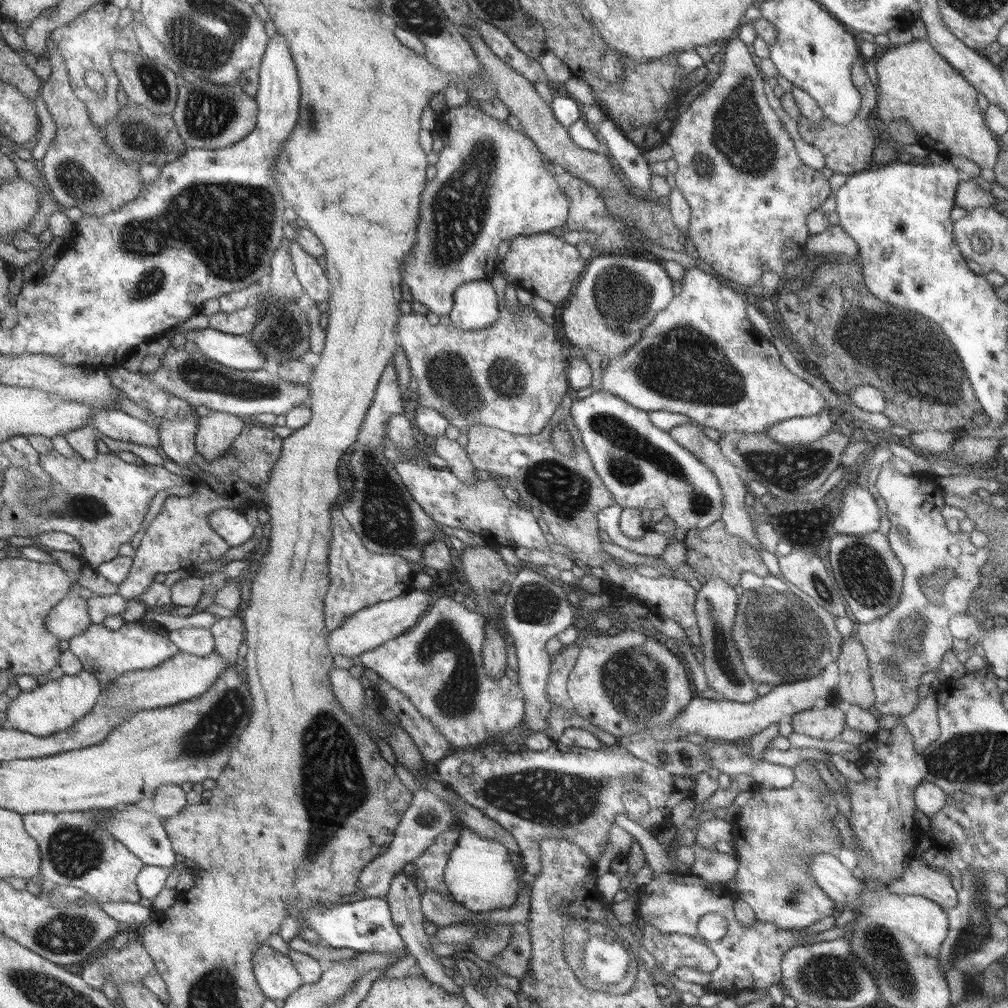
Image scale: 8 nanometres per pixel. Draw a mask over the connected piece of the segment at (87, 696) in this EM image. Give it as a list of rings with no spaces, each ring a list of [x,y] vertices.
[[[80,669],[74,676],[62,675],[60,678],[50,680],[46,684],[38,685],[32,691],[22,691],[12,699],[7,710],[12,726],[20,732],[29,732],[34,736],[50,736],[62,732],[76,723],[84,716],[90,714],[99,702],[101,682],[94,673]]]

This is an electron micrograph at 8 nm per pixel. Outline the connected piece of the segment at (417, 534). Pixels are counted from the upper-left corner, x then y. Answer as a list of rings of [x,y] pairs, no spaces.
[[[391,363],[383,373],[376,389],[376,398],[367,412],[363,427],[360,428],[359,440],[356,440],[350,452],[350,470],[354,484],[348,502],[344,500],[340,509],[362,538],[363,544],[372,552],[402,556],[410,562],[421,563],[426,544],[448,544],[449,536],[442,531],[442,525],[432,519],[422,505],[412,498],[408,486],[399,473],[396,474],[395,465],[392,466],[382,454],[382,448],[386,447],[383,437],[387,436],[388,418],[394,414],[404,414],[401,386],[398,384],[399,380],[396,380],[394,368]]]

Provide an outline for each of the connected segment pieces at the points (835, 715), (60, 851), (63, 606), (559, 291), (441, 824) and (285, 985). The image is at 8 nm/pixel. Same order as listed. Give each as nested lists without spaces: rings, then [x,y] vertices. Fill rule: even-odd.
[[[829,704],[821,710],[812,707],[794,713],[789,721],[798,734],[826,741],[841,734],[846,727],[844,712],[840,707]]]
[[[44,812],[28,814],[23,820],[27,832],[35,838],[40,845],[40,875],[47,885],[64,888],[76,886],[88,895],[88,899],[96,900],[97,903],[131,903],[137,904],[141,900],[141,894],[136,884],[136,876],[145,865],[138,856],[130,852],[122,842],[115,840],[110,832],[103,830],[94,821],[95,812]]]
[[[68,596],[52,608],[46,628],[60,639],[70,640],[78,634],[84,634],[90,624],[87,600],[80,596]]]
[[[534,233],[528,236],[514,236],[512,238],[510,250],[504,258],[501,260],[504,264],[504,270],[510,278],[516,280],[516,285],[528,290],[532,295],[539,296],[540,298],[547,300],[552,305],[562,302],[562,300],[569,299],[572,295],[571,290],[574,286],[574,282],[578,280],[586,259],[580,258],[576,245],[568,243],[566,240],[555,236],[552,233]]]
[[[422,788],[414,793],[412,805],[402,814],[403,818],[400,819],[398,830],[395,832],[395,837],[387,848],[387,852],[382,852],[360,872],[358,894],[367,898],[385,899],[390,890],[392,877],[396,873],[402,873],[408,862],[412,863],[418,855],[426,852],[435,838],[457,822],[455,811],[447,804],[445,799],[440,799]]]
[[[268,943],[256,947],[252,964],[259,987],[270,1000],[285,1001],[303,986],[303,978],[291,957],[274,951]]]

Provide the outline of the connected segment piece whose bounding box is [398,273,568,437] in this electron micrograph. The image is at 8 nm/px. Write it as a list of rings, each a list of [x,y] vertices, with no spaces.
[[[496,273],[496,275],[492,277],[492,280],[489,280],[489,284],[496,292],[499,307],[498,319],[491,326],[488,326],[483,330],[461,330],[452,323],[432,326],[432,324],[428,322],[426,316],[423,316],[422,314],[402,314],[399,320],[398,329],[399,345],[404,349],[404,353],[406,354],[406,357],[408,357],[411,377],[416,379],[418,383],[417,393],[420,405],[435,408],[438,412],[447,417],[447,420],[450,420],[451,424],[458,429],[464,427],[472,428],[475,427],[476,424],[482,424],[483,426],[489,426],[490,428],[498,428],[504,432],[514,433],[517,436],[530,437],[532,435],[537,435],[540,434],[548,422],[550,422],[551,417],[556,412],[556,408],[558,408],[558,405],[563,400],[566,390],[568,390],[566,364],[564,364],[566,354],[564,354],[564,350],[562,350],[562,344],[564,344],[564,342],[558,340],[558,338],[560,338],[558,330],[556,330],[554,326],[546,324],[532,306],[522,306],[522,310],[517,314],[512,314],[512,310],[510,310],[505,300],[507,282],[500,273]]]

